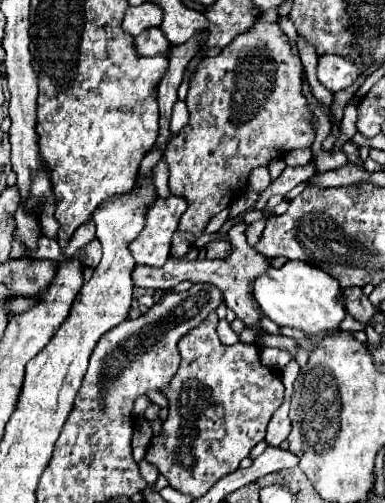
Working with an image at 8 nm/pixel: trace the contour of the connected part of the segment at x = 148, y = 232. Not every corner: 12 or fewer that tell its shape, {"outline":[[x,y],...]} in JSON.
{"outline":[[185,198],[155,200],[129,250],[137,264],[167,262]]}

